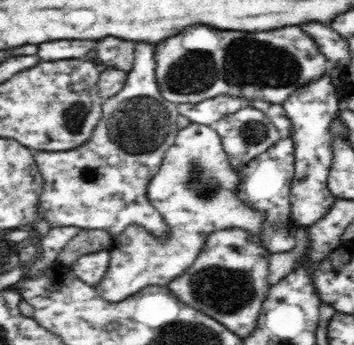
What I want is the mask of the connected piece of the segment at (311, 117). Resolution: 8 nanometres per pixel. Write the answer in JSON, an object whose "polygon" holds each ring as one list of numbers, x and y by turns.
{"polygon":[[328,64,326,72,292,92,281,103,286,116,294,125,291,139,295,148,295,173,291,184,291,220,297,226,310,226,325,217,331,206,337,201,327,187,328,170,332,164,332,137,329,125,338,110,337,87,331,81,334,66]]}

